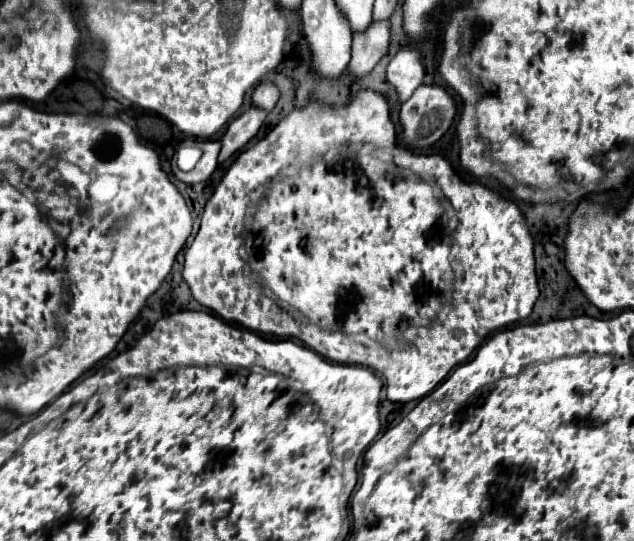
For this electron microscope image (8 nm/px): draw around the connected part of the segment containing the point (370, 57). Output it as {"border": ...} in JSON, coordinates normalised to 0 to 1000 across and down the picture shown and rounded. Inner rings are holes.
{"border":[[[614,35],[588,39],[576,57],[557,68],[557,105],[550,116],[550,131],[560,142],[579,139],[595,113],[610,98],[614,68],[617,68]]]}

